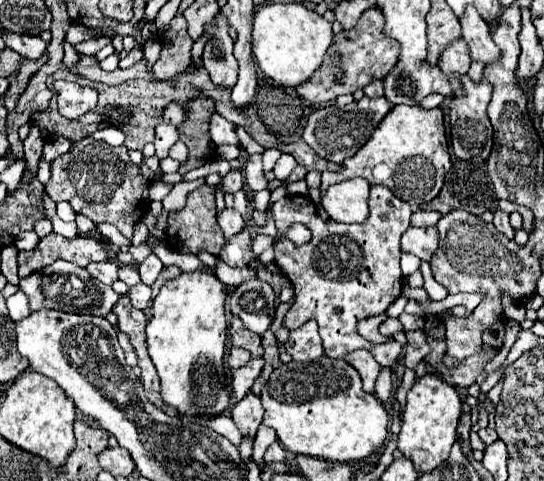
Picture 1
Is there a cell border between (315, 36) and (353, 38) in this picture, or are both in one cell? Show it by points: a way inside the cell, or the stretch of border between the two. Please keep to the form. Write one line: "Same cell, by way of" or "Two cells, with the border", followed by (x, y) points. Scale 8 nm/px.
Two cells, with the border (294, 89), (299, 88), (302, 83), (309, 81), (314, 76), (314, 73), (320, 69), (321, 64), (324, 64), (326, 53), (332, 46), (335, 35)

